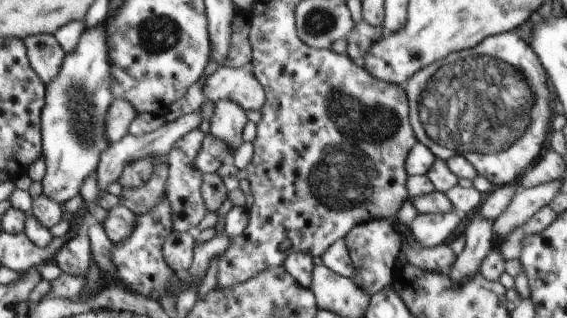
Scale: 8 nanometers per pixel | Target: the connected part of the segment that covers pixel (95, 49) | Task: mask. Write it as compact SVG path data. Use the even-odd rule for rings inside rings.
M106 20L82 32L76 47L65 54L58 75L45 85L45 102L40 120L45 174L41 183L43 194L59 204L66 203L80 193L85 179L96 173L101 153L111 144L106 135L106 116L114 97L111 92L111 65L104 23Z

